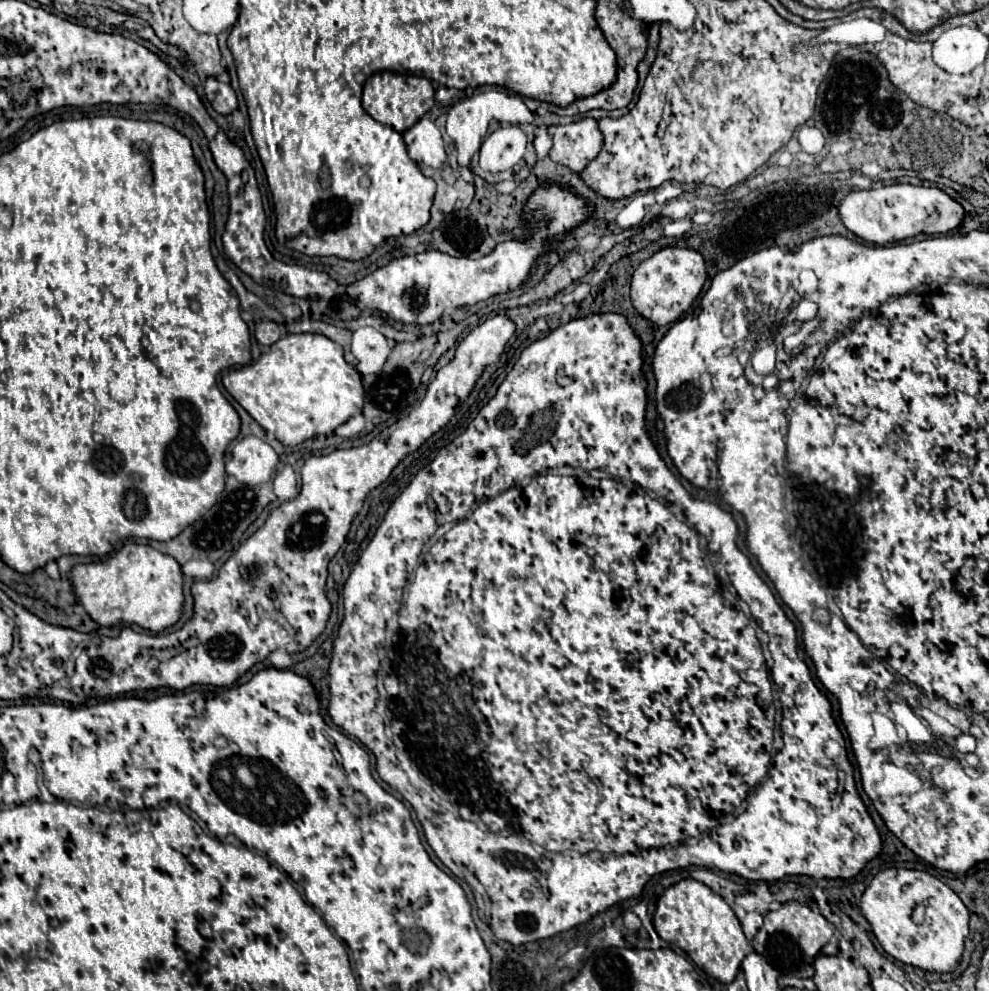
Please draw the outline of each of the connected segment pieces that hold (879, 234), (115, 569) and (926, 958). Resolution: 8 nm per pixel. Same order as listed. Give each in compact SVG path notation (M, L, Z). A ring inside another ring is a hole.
M910 183L876 187L868 191L852 191L840 203L840 219L848 227L848 231L858 235L862 241L876 245L902 241L918 233L944 235L960 227L964 217L964 207L958 201L954 201L948 193L944 193L940 187L924 187Z
M126 543L104 563L78 563L70 571L70 581L78 603L92 617L92 621L102 627L114 627L124 621L126 625L134 623L142 629L158 633L174 625L182 613L184 593L180 565L170 555L164 555L148 545Z
M886 869L878 873L866 887L860 909L882 949L894 959L924 971L948 973L956 969L968 935L968 909L948 885L928 871ZM918 905L924 909L922 923L912 919Z

